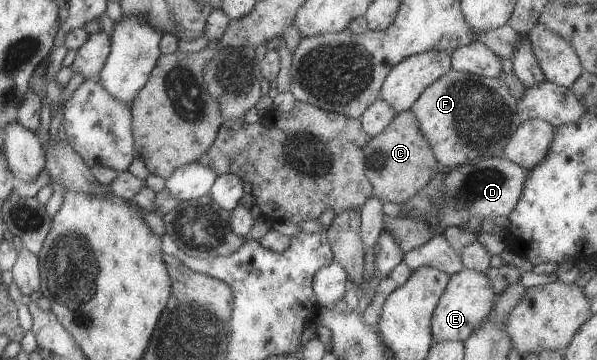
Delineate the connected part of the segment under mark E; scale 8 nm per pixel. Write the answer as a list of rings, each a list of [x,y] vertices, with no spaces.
[[[464,268],[459,273],[450,275],[446,289],[438,299],[436,308],[430,317],[433,342],[449,340],[463,343],[490,315],[494,307],[494,299],[494,291],[484,272]]]

